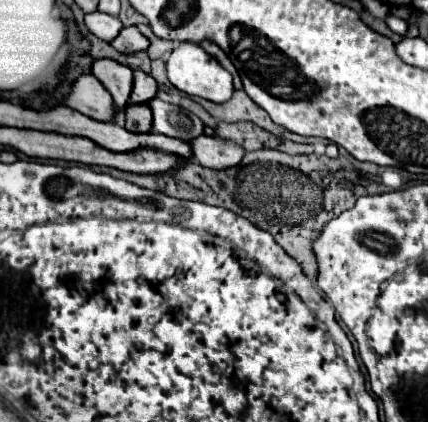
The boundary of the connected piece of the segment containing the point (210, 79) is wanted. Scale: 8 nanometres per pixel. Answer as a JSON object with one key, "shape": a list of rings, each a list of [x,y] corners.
{"shape":[[[181,42],[171,52],[171,56],[167,60],[167,76],[175,88],[179,88],[181,92],[185,92],[189,96],[199,96],[199,98],[221,104],[221,102],[227,102],[233,94],[231,74],[213,56],[209,56],[199,44],[193,44],[193,42]]]}

